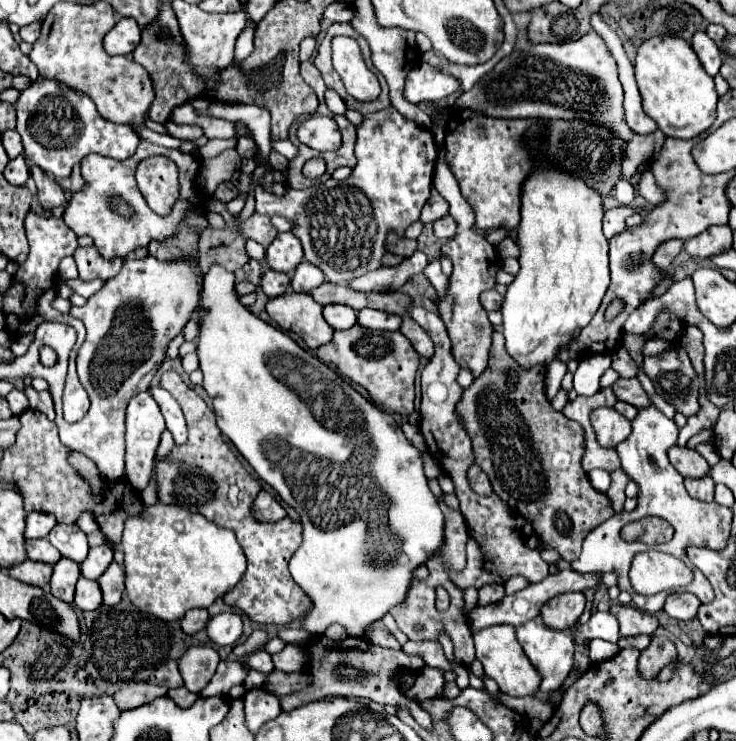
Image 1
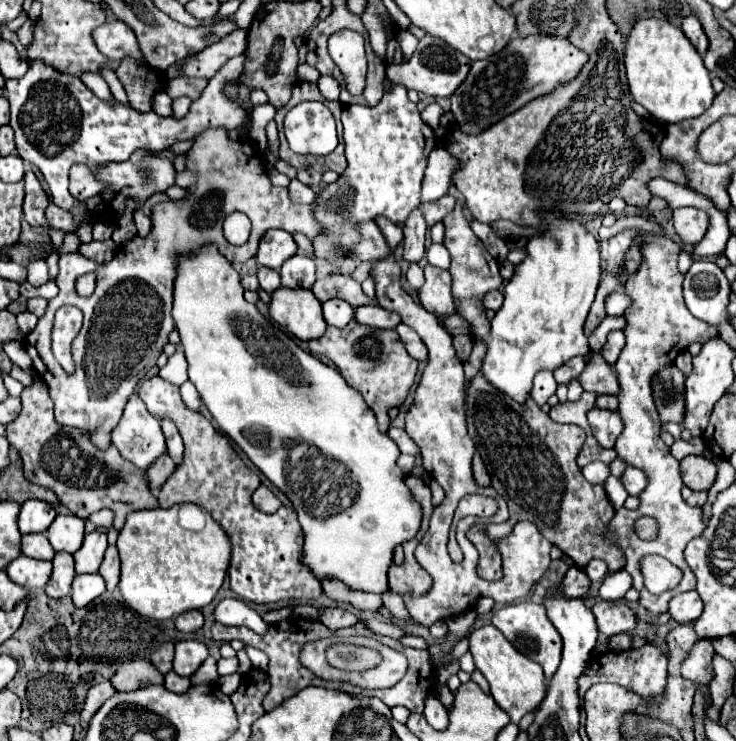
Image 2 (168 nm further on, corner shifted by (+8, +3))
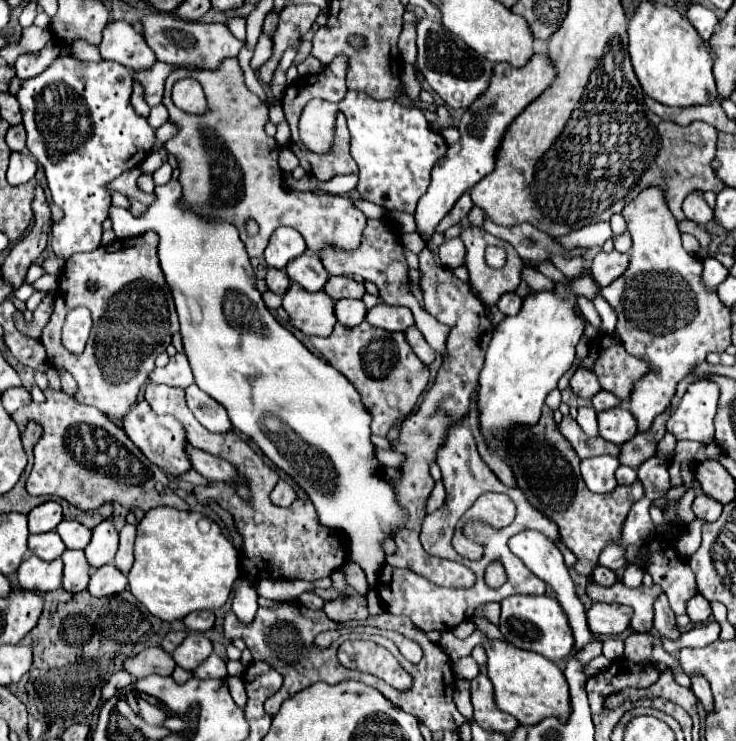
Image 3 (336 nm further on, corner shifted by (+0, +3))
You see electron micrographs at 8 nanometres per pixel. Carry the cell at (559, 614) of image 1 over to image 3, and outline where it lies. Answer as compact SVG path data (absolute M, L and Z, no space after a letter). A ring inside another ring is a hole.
M596 566L594 572L592 572L592 580L594 580L596 584L600 584L600 586L612 586L612 584L616 582L616 574L610 572L610 570L604 568L604 566Z

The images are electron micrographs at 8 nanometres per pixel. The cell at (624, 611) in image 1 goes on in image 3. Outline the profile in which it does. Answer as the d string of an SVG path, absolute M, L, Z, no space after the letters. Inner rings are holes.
M592 604L586 612L588 626L598 636L620 636L630 628L632 608L622 604Z

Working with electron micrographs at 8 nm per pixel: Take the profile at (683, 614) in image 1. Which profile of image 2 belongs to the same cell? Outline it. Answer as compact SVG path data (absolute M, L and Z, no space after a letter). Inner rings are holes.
M696 590L692 592L682 592L678 596L674 596L670 600L670 610L672 618L680 624L686 624L686 622L694 622L700 618L702 614L702 600L698 596Z

